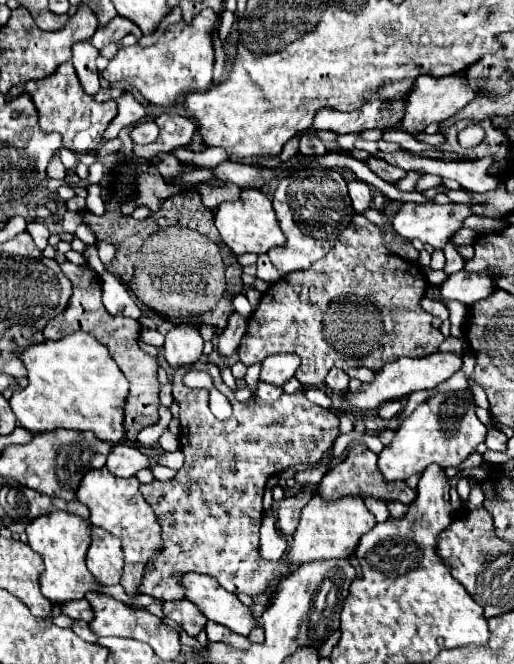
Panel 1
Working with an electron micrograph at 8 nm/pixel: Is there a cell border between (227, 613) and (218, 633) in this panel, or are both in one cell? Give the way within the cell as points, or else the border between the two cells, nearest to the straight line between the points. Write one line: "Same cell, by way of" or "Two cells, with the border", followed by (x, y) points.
Two cells, with the border (208, 621), (210, 621), (211, 624), (227, 626), (227, 628), (234, 630), (235, 632), (237, 632), (237, 634), (248, 636)

